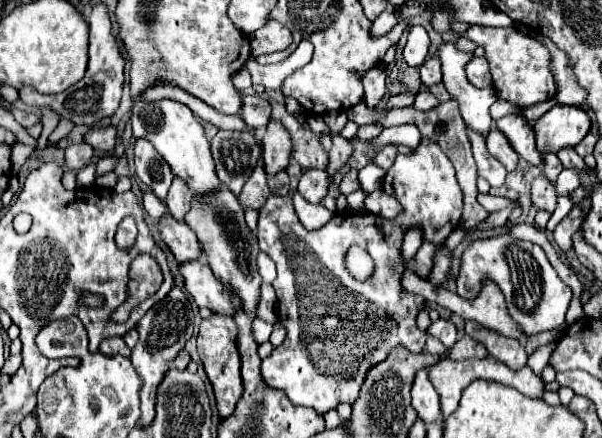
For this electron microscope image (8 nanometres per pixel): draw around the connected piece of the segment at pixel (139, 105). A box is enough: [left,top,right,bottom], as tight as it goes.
[132,100,222,196]

